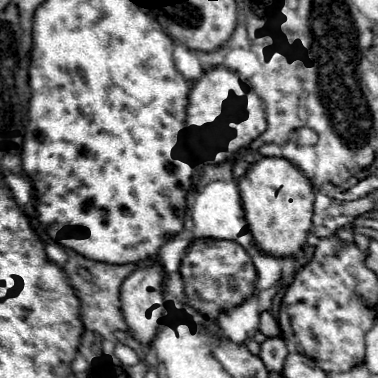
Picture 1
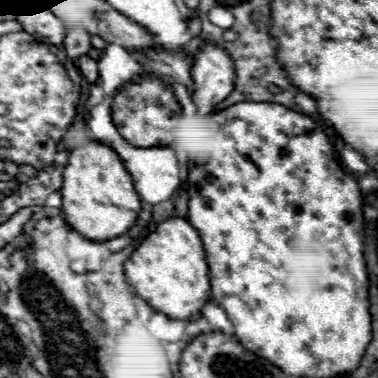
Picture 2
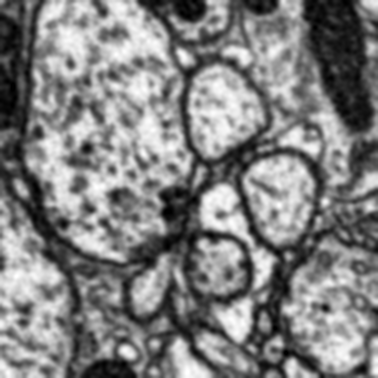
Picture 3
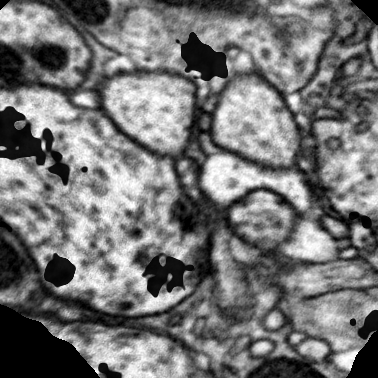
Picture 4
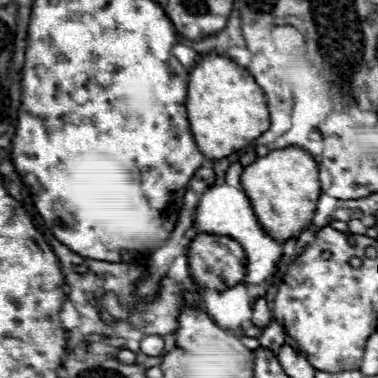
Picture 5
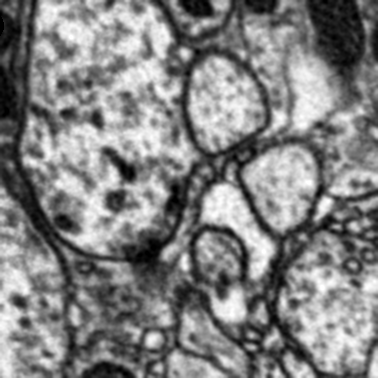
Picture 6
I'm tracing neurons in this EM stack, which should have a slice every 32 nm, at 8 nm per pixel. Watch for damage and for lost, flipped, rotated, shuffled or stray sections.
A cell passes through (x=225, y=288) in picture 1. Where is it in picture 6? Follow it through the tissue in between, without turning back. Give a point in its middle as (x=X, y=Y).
(x=218, y=257)

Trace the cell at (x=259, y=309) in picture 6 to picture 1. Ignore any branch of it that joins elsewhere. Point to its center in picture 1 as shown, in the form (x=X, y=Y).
(x=268, y=326)

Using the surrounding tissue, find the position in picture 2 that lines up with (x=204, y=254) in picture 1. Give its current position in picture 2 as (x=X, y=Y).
(x=162, y=127)

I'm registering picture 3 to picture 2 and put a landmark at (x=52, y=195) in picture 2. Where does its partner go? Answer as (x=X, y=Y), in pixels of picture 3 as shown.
(x=325, y=208)

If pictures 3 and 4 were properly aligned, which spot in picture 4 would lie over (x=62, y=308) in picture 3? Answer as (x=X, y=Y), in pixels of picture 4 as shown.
(x=186, y=363)

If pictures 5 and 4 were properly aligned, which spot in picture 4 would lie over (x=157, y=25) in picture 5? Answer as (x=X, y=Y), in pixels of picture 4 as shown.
(x=45, y=97)

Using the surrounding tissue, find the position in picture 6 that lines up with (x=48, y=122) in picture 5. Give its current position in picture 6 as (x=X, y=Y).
(x=53, y=119)

